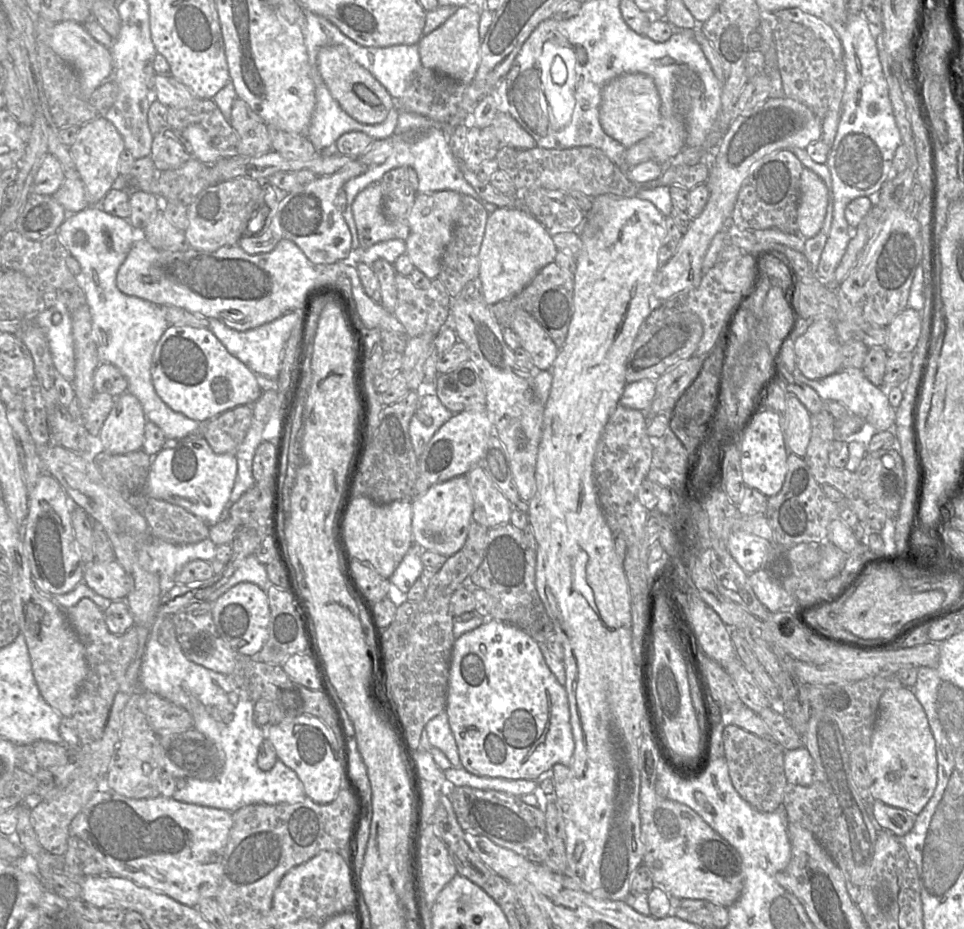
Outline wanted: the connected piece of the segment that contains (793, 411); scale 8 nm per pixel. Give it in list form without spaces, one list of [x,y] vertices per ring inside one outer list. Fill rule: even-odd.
[[[787,393],[787,424],[785,443],[790,451],[804,457],[811,438],[812,415],[794,395]]]

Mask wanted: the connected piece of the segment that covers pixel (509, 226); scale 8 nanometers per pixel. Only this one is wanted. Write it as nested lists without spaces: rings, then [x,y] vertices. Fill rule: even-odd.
[[[521,206],[497,208],[488,216],[479,252],[478,277],[482,282],[484,302],[492,306],[499,301],[518,295],[546,265],[555,261],[557,253],[558,249],[552,235],[525,208]]]

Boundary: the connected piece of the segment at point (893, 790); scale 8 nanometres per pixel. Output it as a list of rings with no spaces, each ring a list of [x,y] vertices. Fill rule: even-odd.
[[[895,677],[889,681],[888,688],[880,698],[876,724],[864,759],[872,779],[870,794],[875,800],[918,815],[931,799],[938,781],[935,739],[923,706],[912,689],[902,686]]]

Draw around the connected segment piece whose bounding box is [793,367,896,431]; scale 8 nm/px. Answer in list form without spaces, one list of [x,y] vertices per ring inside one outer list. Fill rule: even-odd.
[[[847,367],[838,372],[817,380],[806,378],[800,371],[793,371],[796,380],[812,387],[823,401],[843,403],[851,414],[863,418],[876,431],[891,430],[896,420],[896,409],[891,406],[884,391],[874,386],[863,374],[861,369]]]

